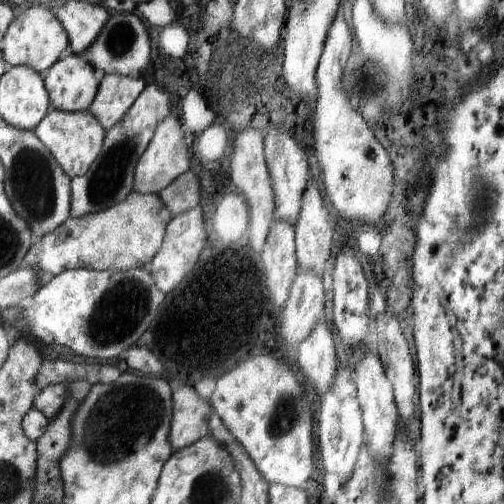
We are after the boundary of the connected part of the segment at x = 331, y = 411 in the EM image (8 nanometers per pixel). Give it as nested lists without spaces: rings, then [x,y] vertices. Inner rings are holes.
[[[337,365],[336,376],[328,388],[328,392],[320,397],[318,408],[318,446],[322,453],[322,465],[324,472],[336,474],[342,484],[346,484],[354,472],[354,466],[358,462],[358,452],[364,443],[365,428],[357,399],[355,379],[352,378],[352,370],[349,367],[342,368]]]

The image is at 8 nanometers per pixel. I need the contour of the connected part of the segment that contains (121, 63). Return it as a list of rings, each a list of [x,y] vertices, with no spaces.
[[[117,12],[104,26],[102,34],[97,42],[86,52],[95,67],[98,67],[103,74],[130,75],[132,72],[142,70],[150,62],[150,38],[146,32],[146,26],[134,16],[134,12]]]

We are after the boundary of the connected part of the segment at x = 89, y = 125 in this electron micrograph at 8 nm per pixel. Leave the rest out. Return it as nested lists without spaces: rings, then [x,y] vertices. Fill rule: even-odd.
[[[54,109],[33,131],[53,153],[62,170],[73,179],[85,176],[92,168],[94,160],[100,154],[106,130],[90,110],[71,113]]]

